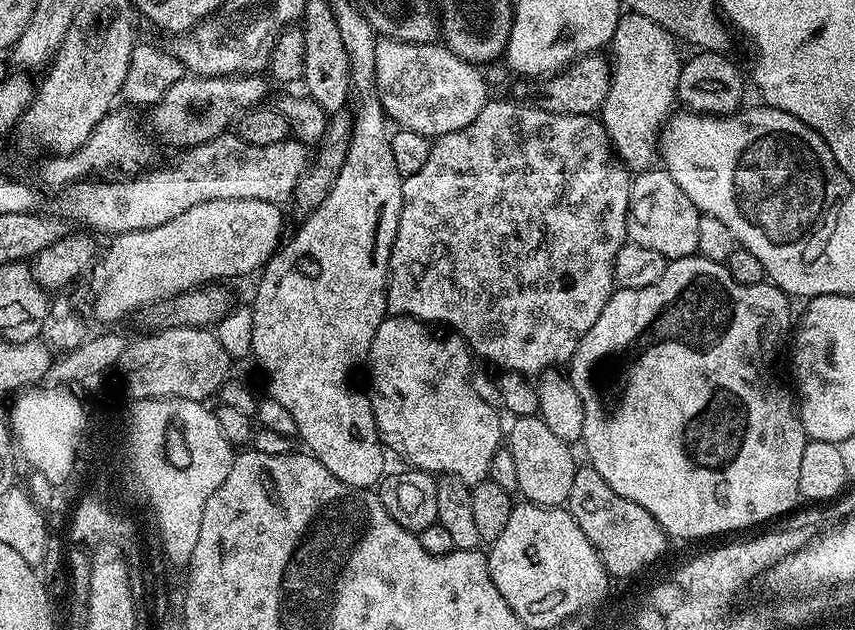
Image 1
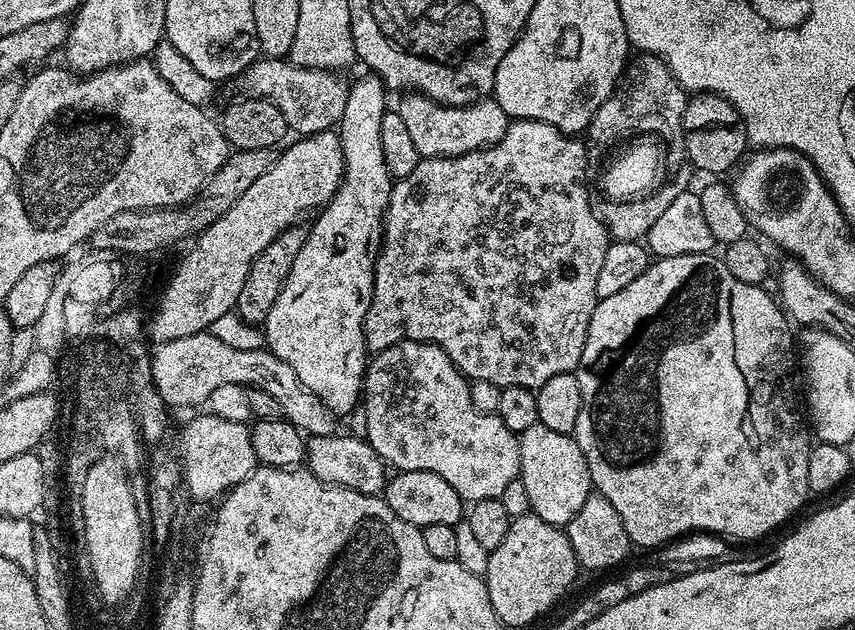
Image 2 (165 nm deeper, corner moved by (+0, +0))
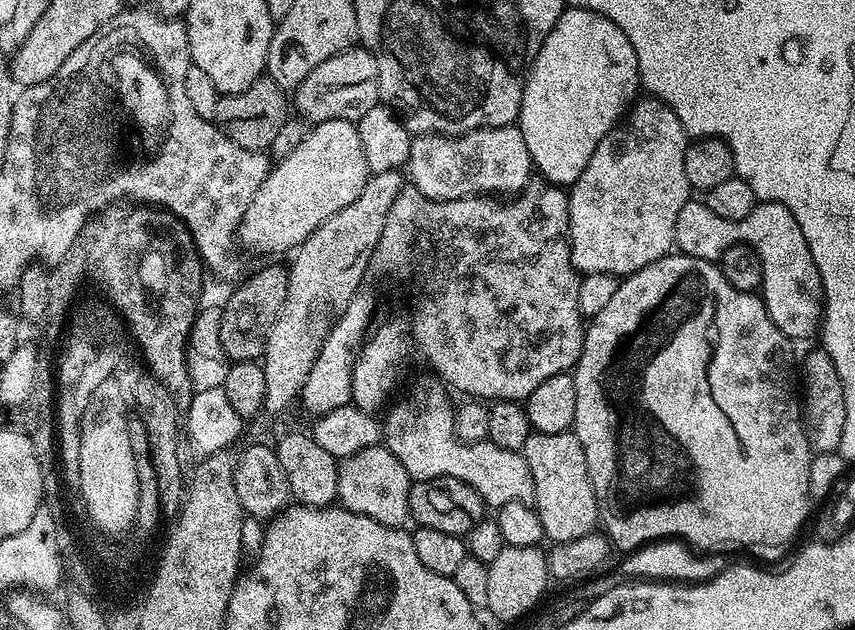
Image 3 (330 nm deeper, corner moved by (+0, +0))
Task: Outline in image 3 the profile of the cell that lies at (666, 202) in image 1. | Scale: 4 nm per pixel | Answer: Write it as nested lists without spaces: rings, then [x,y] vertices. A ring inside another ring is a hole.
[[[696,198],[689,199],[682,210],[678,210],[675,247],[683,255],[716,262],[731,244],[737,242],[749,244],[760,256],[764,275],[762,299],[774,326],[778,326],[789,341],[808,340],[811,336],[813,339],[822,319],[824,287],[818,266],[814,266],[810,246],[806,246],[802,226],[798,226],[794,214],[790,214],[785,204],[757,203],[746,219],[737,221],[718,218],[714,210]]]

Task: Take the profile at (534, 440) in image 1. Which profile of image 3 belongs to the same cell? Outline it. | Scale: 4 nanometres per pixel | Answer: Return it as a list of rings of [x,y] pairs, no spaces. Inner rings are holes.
[[[569,430],[562,434],[542,434],[531,432],[522,449],[526,458],[526,466],[530,466],[530,474],[534,478],[534,507],[538,518],[542,518],[542,530],[552,544],[570,542],[582,538],[597,527],[600,520],[600,507],[596,504],[594,486],[590,482],[590,474],[586,470],[586,454],[582,454],[582,442],[578,442],[575,432]]]

